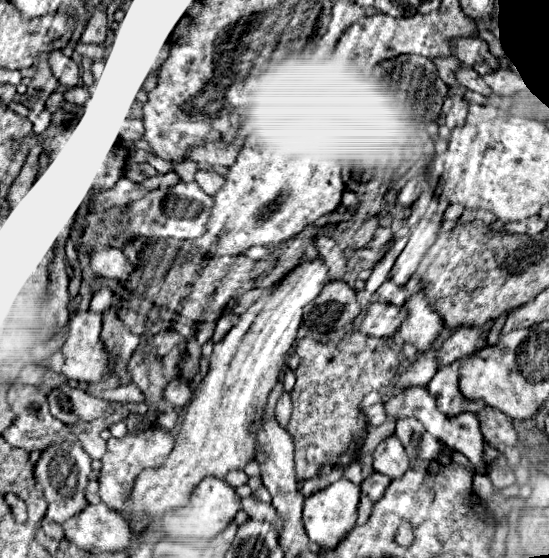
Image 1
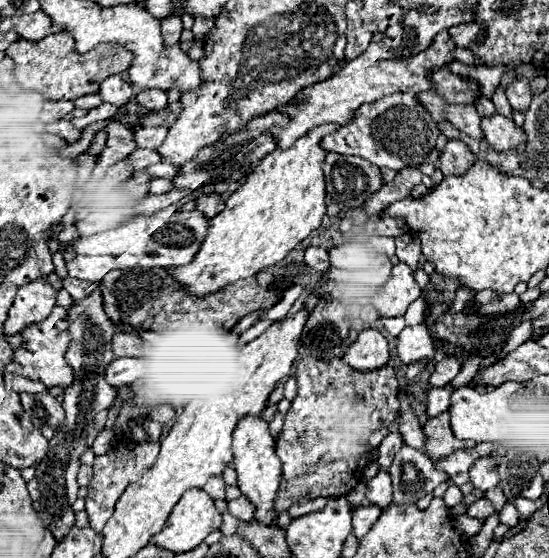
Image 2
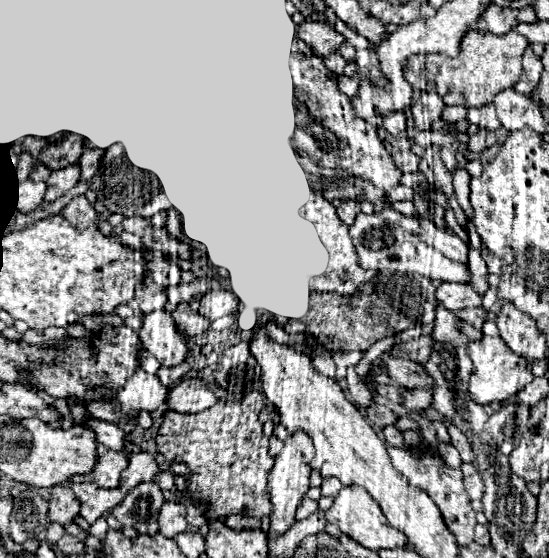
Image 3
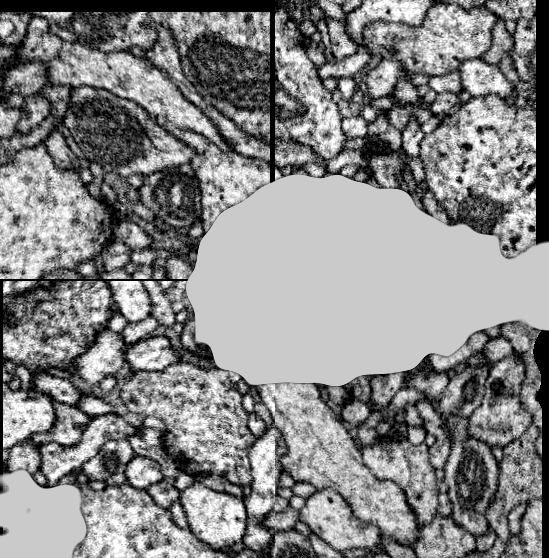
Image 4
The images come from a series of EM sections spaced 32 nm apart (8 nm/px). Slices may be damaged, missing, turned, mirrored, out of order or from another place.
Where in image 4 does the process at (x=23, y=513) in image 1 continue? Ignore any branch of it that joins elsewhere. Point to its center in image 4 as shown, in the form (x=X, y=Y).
(x=516, y=514)

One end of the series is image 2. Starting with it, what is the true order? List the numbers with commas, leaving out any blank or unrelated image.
2, 3, 4, 1

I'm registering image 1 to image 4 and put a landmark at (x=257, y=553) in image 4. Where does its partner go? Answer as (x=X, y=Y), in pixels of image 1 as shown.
(x=296, y=552)

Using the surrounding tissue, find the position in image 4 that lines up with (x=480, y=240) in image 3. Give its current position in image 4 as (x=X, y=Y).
(x=427, y=195)

